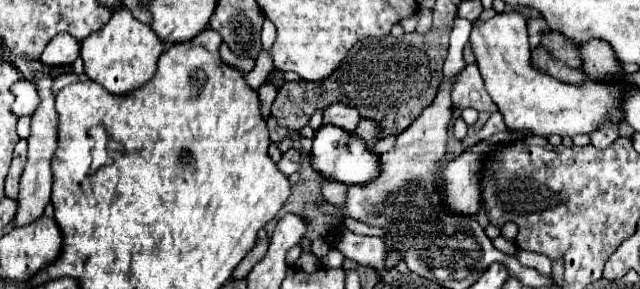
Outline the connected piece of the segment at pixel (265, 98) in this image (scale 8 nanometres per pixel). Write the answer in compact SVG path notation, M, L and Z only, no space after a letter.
M267 82L267 84L263 84L259 88L259 104L263 106L263 116L265 118L271 116L271 104L273 104L275 96L277 96L277 90L275 90L275 86L271 82Z

